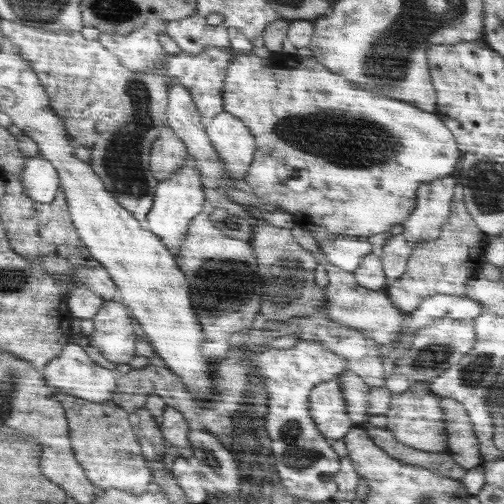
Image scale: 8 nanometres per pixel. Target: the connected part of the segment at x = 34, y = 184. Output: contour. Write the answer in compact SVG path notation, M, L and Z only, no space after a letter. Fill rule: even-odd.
M40 154L26 159L25 170L19 175L26 194L38 202L52 202L61 185L57 169Z

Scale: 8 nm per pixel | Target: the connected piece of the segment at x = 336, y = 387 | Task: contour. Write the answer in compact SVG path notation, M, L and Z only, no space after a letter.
M338 379L323 382L318 390L314 390L314 420L321 433L334 440L343 438L354 426Z

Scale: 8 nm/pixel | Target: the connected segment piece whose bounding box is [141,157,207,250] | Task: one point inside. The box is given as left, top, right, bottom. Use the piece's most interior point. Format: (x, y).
(178, 200)

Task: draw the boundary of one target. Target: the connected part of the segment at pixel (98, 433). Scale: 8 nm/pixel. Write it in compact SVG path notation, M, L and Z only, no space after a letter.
M54 389L54 396L66 410L73 450L90 482L100 490L120 489L135 495L146 492L150 484L150 468L140 454L140 444L136 442L132 426L128 424L128 413L112 401L92 403L66 395L58 389Z

